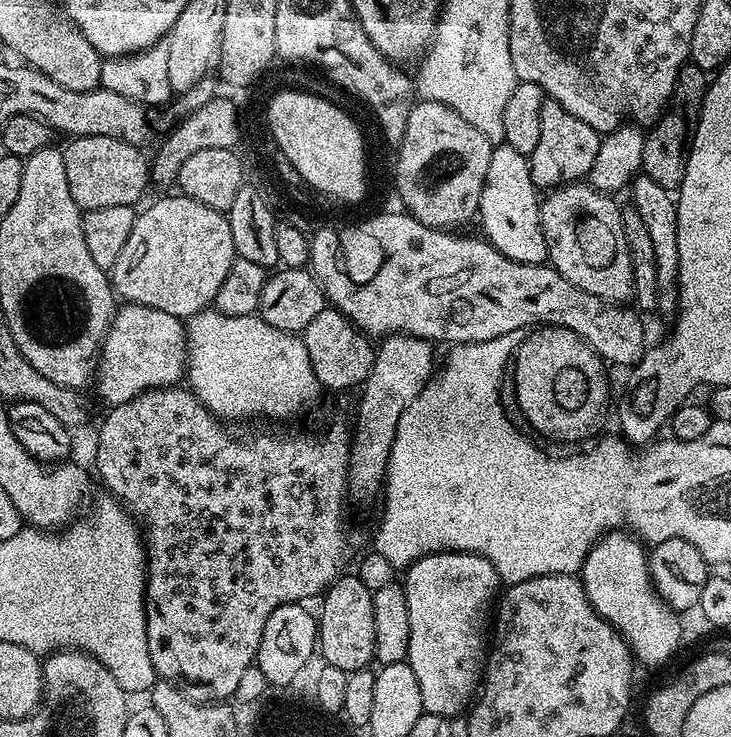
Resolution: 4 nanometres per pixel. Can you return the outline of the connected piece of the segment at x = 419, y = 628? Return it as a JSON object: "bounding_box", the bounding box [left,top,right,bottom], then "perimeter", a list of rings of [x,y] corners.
{"bounding_box":[402,551,502,718],"perimeter":[[[446,551],[418,558],[408,565],[403,576],[402,587],[406,604],[410,606],[410,646],[406,663],[414,670],[414,678],[418,678],[422,706],[430,714],[456,718],[460,711],[463,713],[473,703],[482,684],[490,651],[490,617],[502,588],[501,578],[484,556],[473,552]]]}

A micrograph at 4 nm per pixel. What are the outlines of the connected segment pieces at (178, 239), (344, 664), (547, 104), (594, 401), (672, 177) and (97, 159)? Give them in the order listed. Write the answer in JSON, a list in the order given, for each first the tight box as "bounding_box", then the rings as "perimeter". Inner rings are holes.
[{"bounding_box":[110,195,237,318],"perimeter":[[[175,195],[154,201],[137,215],[134,230],[130,230],[118,262],[110,269],[110,279],[115,295],[123,301],[187,318],[205,311],[215,301],[218,286],[230,274],[237,255],[230,222],[221,209]]]},{"bounding_box":[318,574,376,672],"perimeter":[[[355,574],[337,575],[323,593],[324,605],[318,611],[318,652],[325,664],[338,666],[343,672],[356,672],[360,668],[367,668],[376,659],[374,650],[374,602],[372,593],[362,586],[362,582]]]},{"bounding_box":[529,99,602,190],"perimeter":[[[545,99],[542,106],[542,135],[538,138],[538,146],[534,146],[529,159],[530,174],[537,189],[551,190],[562,184],[580,182],[587,177],[590,166],[594,166],[594,157],[598,155],[598,146],[602,136],[582,118],[574,118],[570,110],[566,110],[558,102]]]},{"bounding_box":[514,326,608,440],"perimeter":[[[540,326],[529,331],[514,353],[516,404],[536,432],[552,440],[584,440],[604,420],[608,408],[605,361],[568,328]]]},{"bounding_box":[642,63,709,193],"perimeter":[[[686,63],[678,70],[678,78],[674,82],[672,99],[668,101],[659,120],[647,129],[642,146],[643,175],[654,178],[658,186],[667,192],[675,193],[682,186],[682,178],[686,178],[688,169],[688,151],[692,149],[692,136],[700,121],[700,111],[708,93],[709,73],[703,72],[698,65]]]},{"bounding_box":[63,136,150,212],"perimeter":[[[77,136],[67,143],[68,148],[63,149],[66,182],[70,185],[70,195],[81,210],[89,212],[106,206],[139,205],[139,200],[150,185],[150,160],[140,153],[143,151],[137,145],[121,140],[119,136]]]}]

